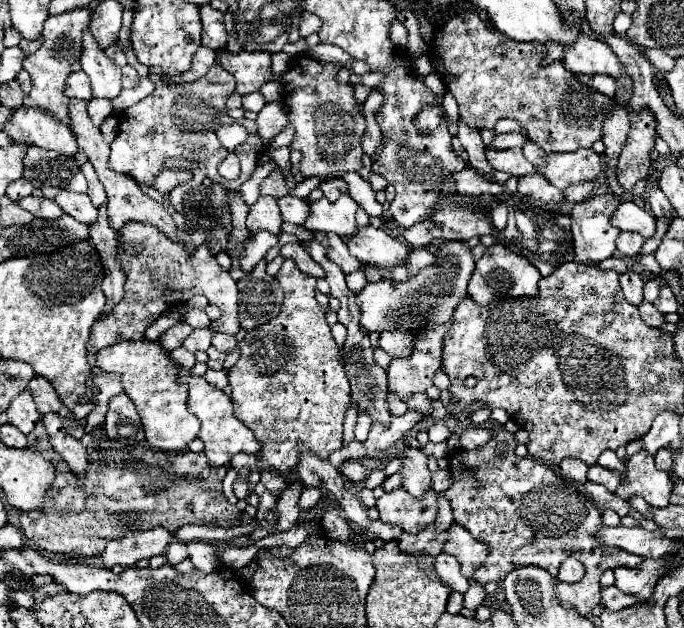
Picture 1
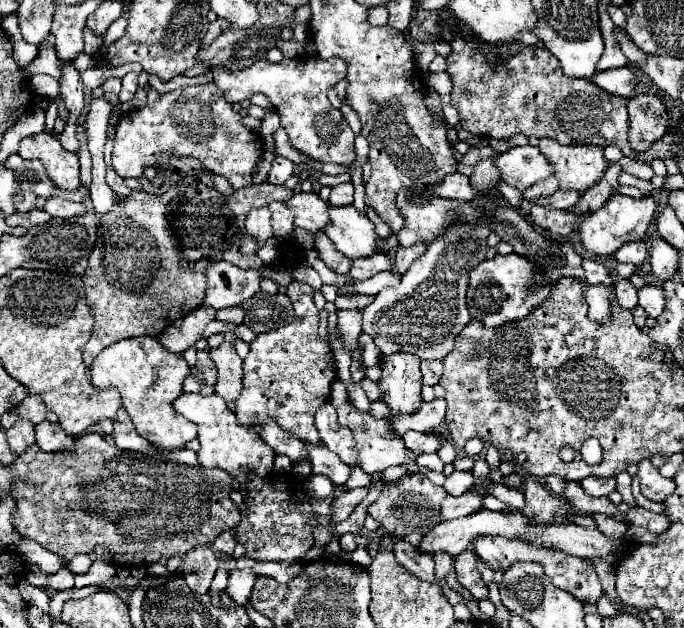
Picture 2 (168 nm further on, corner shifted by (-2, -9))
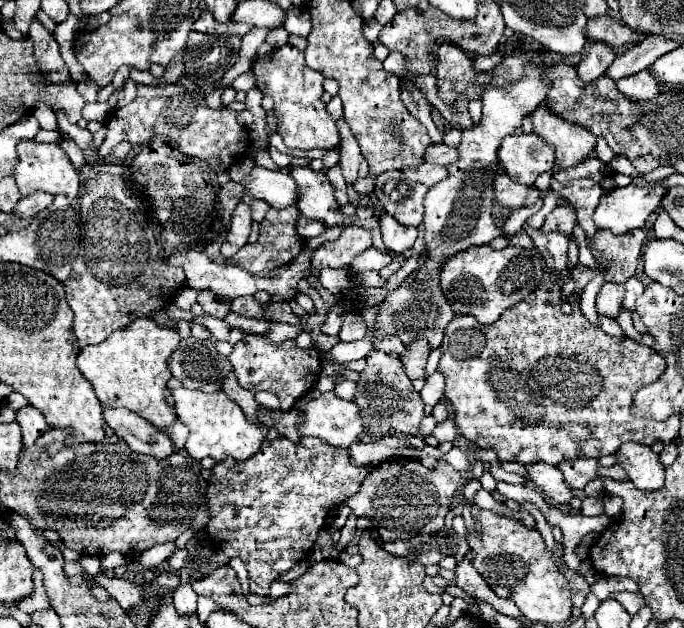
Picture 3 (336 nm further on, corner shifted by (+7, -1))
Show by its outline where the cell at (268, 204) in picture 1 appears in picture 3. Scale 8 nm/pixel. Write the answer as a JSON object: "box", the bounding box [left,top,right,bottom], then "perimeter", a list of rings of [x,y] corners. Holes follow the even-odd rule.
{"box":[220,202,252,260],"perimeter":[[[240,202],[240,204],[236,206],[236,210],[232,212],[230,226],[228,226],[228,232],[226,232],[226,242],[222,244],[222,250],[220,250],[226,260],[232,258],[232,256],[248,242],[250,224],[252,224],[250,208],[248,208],[248,204]]]}

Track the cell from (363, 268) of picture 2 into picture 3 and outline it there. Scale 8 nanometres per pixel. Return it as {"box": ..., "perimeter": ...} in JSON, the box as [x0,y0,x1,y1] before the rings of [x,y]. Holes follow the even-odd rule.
{"box":[352,248,392,274],"perimeter":[[[368,248],[364,250],[360,256],[356,256],[356,260],[352,262],[352,270],[356,274],[360,272],[366,272],[366,270],[374,270],[374,272],[380,272],[384,266],[388,266],[392,262],[392,256],[386,254],[386,252],[380,252],[376,248]]]}

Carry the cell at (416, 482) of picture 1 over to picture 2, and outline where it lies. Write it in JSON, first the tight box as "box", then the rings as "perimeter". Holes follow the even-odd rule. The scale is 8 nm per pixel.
{"box":[331,378,419,474],"perimeter":[[[335,378],[333,382],[333,388],[331,388],[331,404],[337,408],[337,414],[339,414],[339,424],[343,426],[349,426],[353,430],[353,436],[355,436],[355,442],[357,442],[357,448],[359,448],[359,468],[367,474],[373,474],[373,472],[383,472],[391,466],[405,466],[409,474],[413,472],[419,472],[419,466],[415,464],[415,460],[411,460],[407,456],[407,448],[405,448],[405,442],[401,438],[395,438],[391,436],[391,430],[389,430],[389,422],[387,420],[375,420],[371,414],[365,414],[365,412],[359,412],[355,406],[351,406],[349,402],[345,402],[347,398],[347,390],[343,388],[343,382],[341,378]]]}

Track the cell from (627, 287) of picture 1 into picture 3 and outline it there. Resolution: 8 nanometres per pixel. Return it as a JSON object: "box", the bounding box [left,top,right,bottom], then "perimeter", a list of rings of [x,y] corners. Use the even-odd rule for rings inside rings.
{"box":[596,284,624,318],"perimeter":[[[604,284],[596,298],[596,310],[600,316],[616,318],[620,312],[620,304],[624,298],[624,284]]]}

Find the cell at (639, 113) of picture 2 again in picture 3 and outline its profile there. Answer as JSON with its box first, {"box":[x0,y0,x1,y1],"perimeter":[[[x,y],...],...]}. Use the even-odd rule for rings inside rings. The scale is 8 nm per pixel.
{"box":[616,70,660,102],"perimeter":[[[648,70],[638,72],[636,76],[628,76],[624,80],[616,80],[616,86],[624,96],[628,96],[630,100],[636,100],[636,102],[652,100],[660,92],[656,78]]]}

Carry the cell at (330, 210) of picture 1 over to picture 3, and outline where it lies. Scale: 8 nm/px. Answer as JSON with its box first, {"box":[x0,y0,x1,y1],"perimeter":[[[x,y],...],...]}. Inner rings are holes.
{"box":[242,166,296,208],"perimeter":[[[254,166],[252,172],[242,180],[246,194],[268,202],[272,208],[288,208],[296,204],[296,184],[294,180],[278,170],[268,170]]]}

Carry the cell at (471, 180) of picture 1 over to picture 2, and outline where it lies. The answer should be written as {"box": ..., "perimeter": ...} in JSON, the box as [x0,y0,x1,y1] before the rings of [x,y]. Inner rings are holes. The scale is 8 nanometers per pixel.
{"box":[433,172,477,200],"perimeter":[[[457,172],[445,176],[443,182],[433,188],[433,192],[441,198],[451,198],[451,200],[473,200],[473,198],[477,198],[477,190],[471,186],[469,178],[457,174]]]}

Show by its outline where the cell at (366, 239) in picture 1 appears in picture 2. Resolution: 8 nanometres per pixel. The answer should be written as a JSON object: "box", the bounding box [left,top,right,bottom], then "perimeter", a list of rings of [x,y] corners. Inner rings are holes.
{"box":[325,206,379,260],"perimeter":[[[353,206],[329,208],[329,214],[331,226],[325,230],[325,234],[331,238],[341,254],[355,260],[369,258],[379,252],[379,238],[375,234],[375,226],[369,222],[367,216],[359,214]]]}

